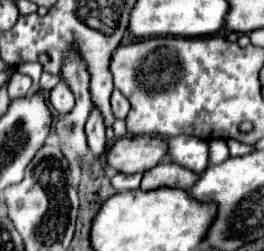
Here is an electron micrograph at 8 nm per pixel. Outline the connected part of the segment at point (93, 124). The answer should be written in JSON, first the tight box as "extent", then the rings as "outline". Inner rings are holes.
{"extent":[84,106,106,156],"outline":[[[94,106],[90,116],[88,116],[88,124],[84,124],[84,132],[86,132],[86,140],[88,146],[92,150],[94,156],[102,156],[106,150],[106,136],[104,136],[104,120],[100,116],[100,110]]]}

